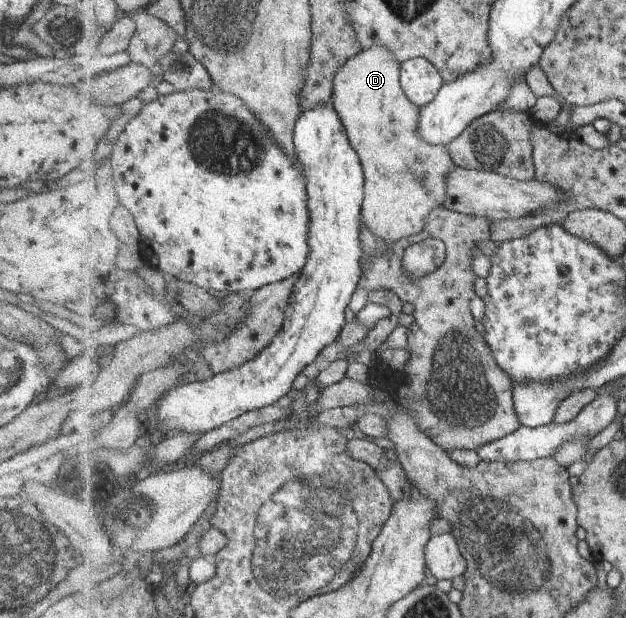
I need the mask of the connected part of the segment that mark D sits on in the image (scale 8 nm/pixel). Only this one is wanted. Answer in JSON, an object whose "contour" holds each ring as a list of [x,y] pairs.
{"contour":[[[384,46],[362,51],[343,63],[334,82],[331,104],[346,126],[353,148],[358,152],[365,172],[366,184],[362,206],[364,224],[385,241],[398,241],[425,230],[431,211],[443,205],[448,195],[447,177],[457,168],[448,145],[436,145],[419,136],[422,107],[407,96],[402,87],[402,63]]]}

